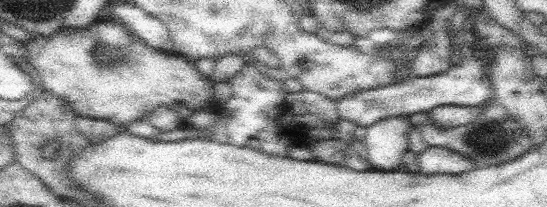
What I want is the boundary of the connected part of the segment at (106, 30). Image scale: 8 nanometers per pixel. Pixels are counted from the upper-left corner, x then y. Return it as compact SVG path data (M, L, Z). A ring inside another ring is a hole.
M102 16L85 28L63 25L48 37L33 34L29 43L23 43L30 65L42 77L44 89L65 99L84 117L108 119L120 125L148 117L158 107L177 108L184 104L182 111L193 112L215 101L216 81L204 77L195 63L144 45L119 18L112 16Z

